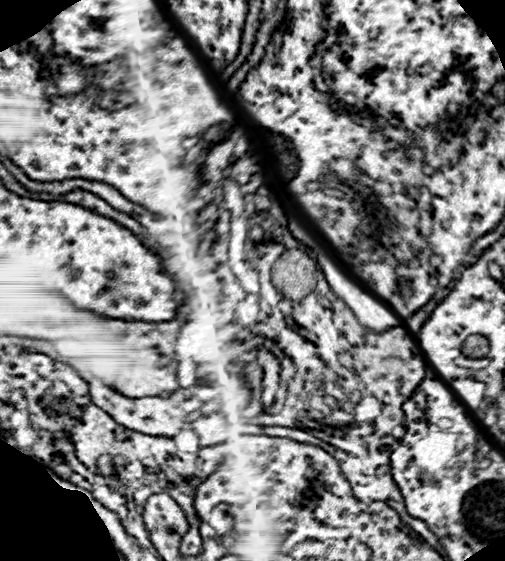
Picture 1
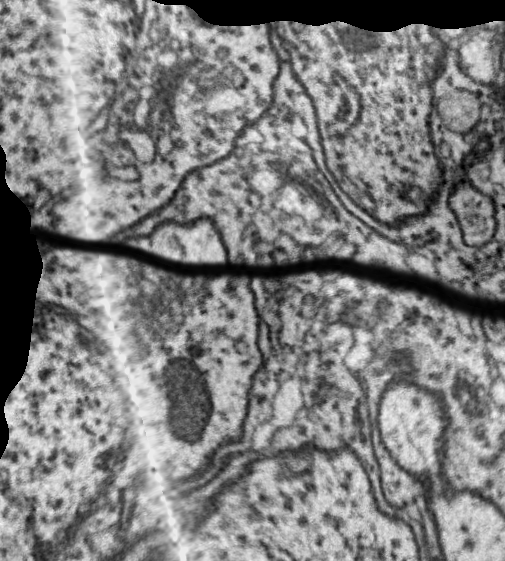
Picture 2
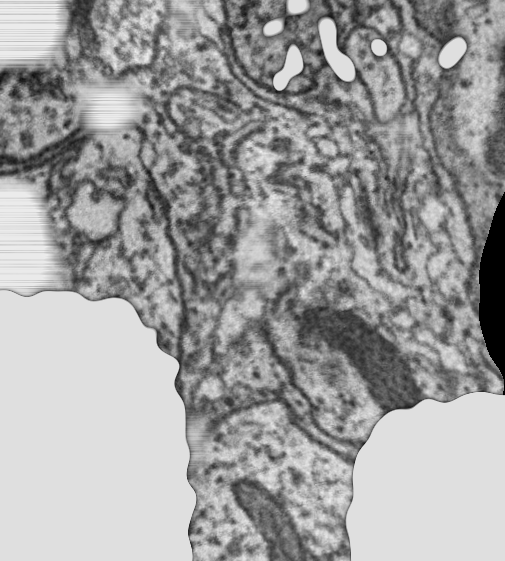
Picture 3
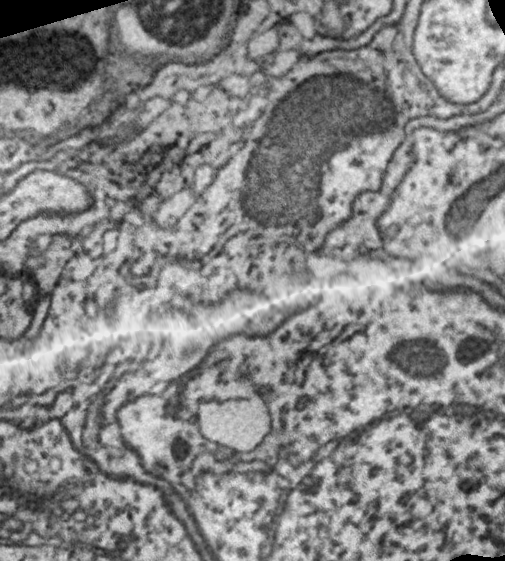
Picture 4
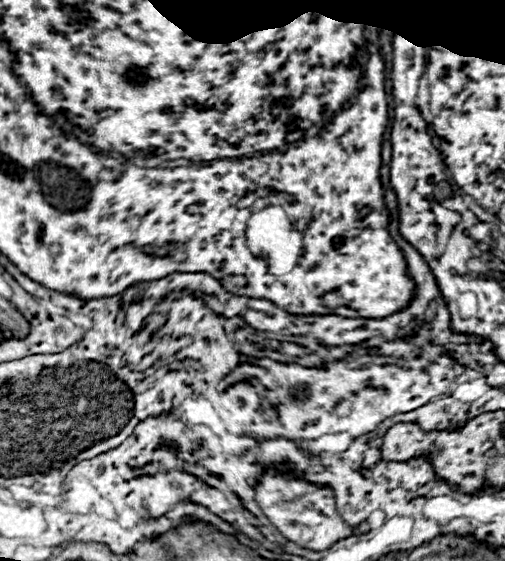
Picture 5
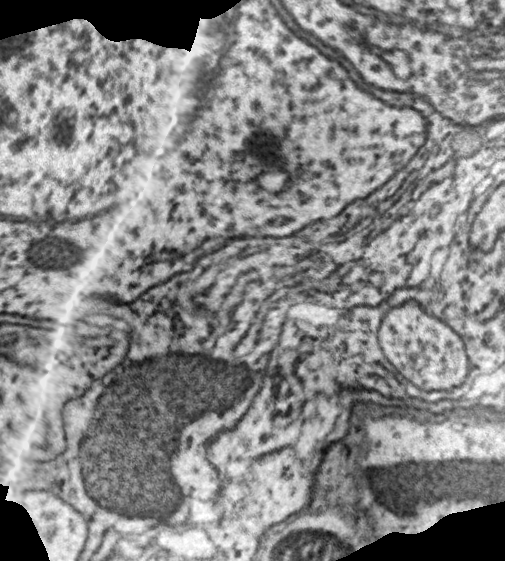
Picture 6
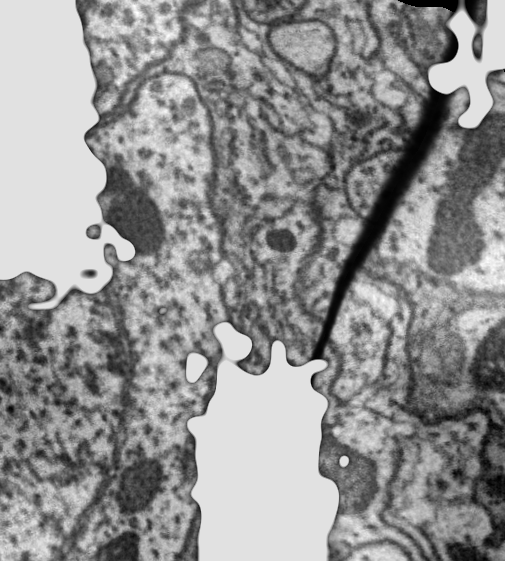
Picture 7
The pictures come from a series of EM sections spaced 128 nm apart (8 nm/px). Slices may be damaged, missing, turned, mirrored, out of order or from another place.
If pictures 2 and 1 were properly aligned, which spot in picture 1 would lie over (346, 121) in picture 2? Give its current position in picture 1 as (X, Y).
(330, 506)

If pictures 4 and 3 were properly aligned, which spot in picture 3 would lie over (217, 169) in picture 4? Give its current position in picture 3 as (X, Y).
(361, 275)

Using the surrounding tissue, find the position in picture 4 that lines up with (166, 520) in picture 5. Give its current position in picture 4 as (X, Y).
(151, 129)

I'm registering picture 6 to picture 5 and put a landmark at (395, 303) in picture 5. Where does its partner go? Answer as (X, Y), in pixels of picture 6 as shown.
(397, 145)

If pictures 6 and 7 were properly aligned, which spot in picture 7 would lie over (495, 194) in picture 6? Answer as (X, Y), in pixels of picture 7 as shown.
(287, 57)

